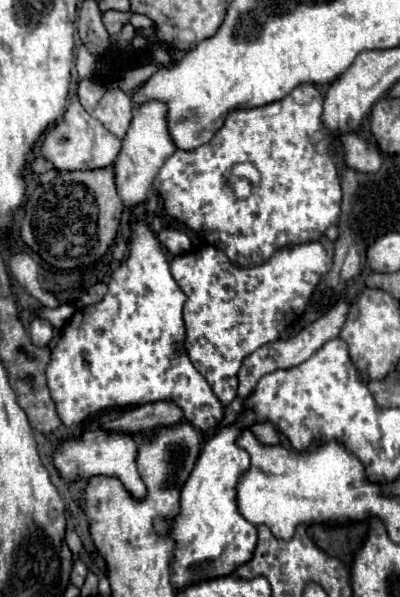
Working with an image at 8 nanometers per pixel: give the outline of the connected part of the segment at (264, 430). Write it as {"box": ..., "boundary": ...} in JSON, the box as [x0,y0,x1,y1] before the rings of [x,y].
{"box":[252,422,280,446],"boundary":[[[266,422],[266,424],[256,424],[252,426],[252,432],[258,436],[258,440],[266,446],[272,446],[272,444],[280,444],[280,438],[278,434],[272,430],[272,424]]]}

